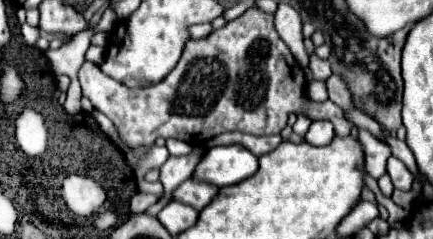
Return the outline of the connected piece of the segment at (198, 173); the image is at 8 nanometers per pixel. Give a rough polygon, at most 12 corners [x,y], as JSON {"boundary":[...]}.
{"boundary":[[244,145],[208,149],[192,177],[226,187],[248,179],[258,157]]}

